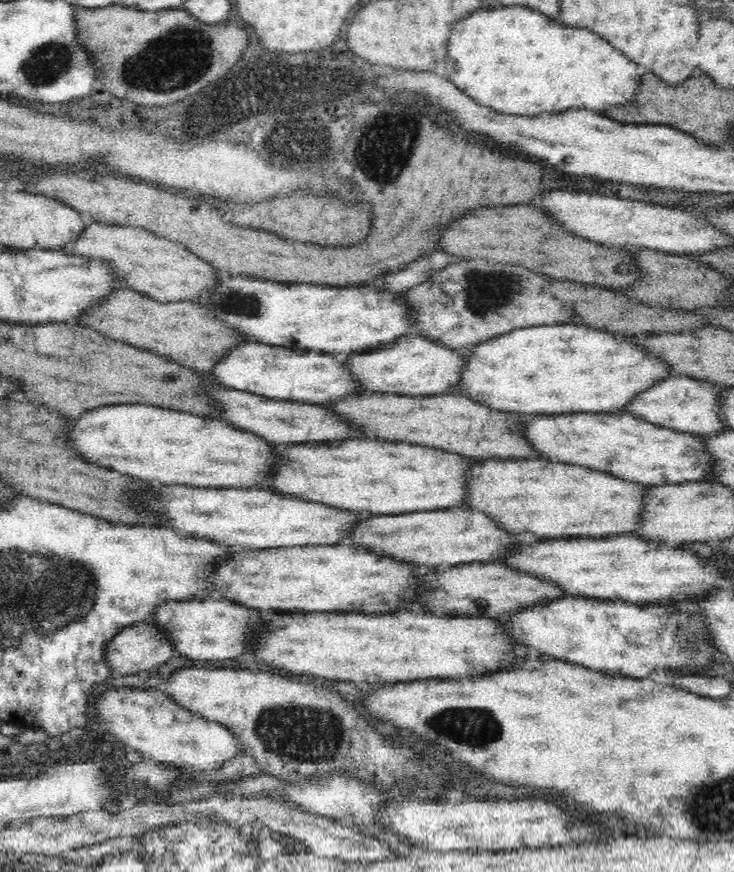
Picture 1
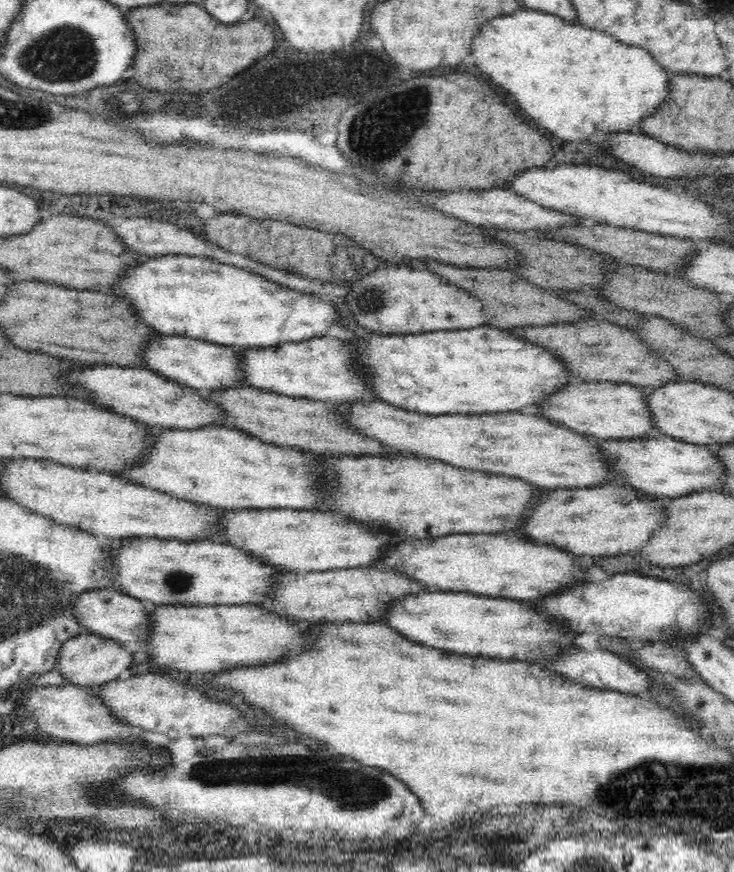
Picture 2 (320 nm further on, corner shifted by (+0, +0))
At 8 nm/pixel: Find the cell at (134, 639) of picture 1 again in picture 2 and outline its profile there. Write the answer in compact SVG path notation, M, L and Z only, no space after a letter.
M84 630L78 638L66 642L58 664L58 672L67 682L85 688L96 688L126 676L132 664L134 664L134 654L126 650L120 641Z

